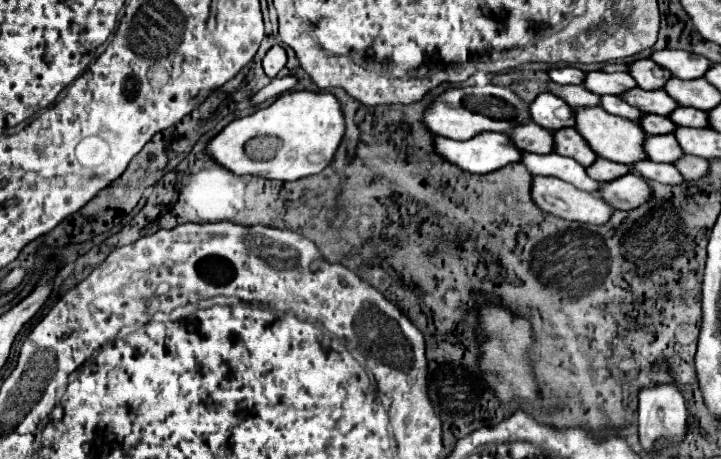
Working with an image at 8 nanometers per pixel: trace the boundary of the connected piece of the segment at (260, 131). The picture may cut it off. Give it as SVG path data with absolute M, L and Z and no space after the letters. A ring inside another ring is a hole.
M308 90L288 92L288 94L282 94L268 108L260 108L246 118L238 118L230 122L216 138L208 142L206 152L218 164L222 164L234 174L252 174L268 180L292 182L292 180L320 174L332 162L344 138L344 132L346 132L344 128L346 126L344 126L342 104L334 94L308 92ZM254 136L256 138L262 136L262 154L258 154L256 150Z

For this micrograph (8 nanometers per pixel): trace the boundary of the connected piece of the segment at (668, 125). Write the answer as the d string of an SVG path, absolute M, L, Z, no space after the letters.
M646 114L644 120L640 120L640 126L652 136L652 134L672 134L676 130L676 124L666 118L666 116L656 116L656 114Z

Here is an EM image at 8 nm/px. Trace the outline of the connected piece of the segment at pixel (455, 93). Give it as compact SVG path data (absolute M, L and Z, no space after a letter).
M464 86L446 90L438 100L426 110L424 124L438 136L452 140L470 140L482 132L502 132L510 134L516 126L530 122L530 106L506 86Z

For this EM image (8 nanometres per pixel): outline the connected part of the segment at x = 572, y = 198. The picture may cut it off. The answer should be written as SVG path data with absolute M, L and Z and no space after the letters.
M534 176L532 200L544 212L582 224L606 224L614 214L614 208L598 194L588 194L550 176Z

